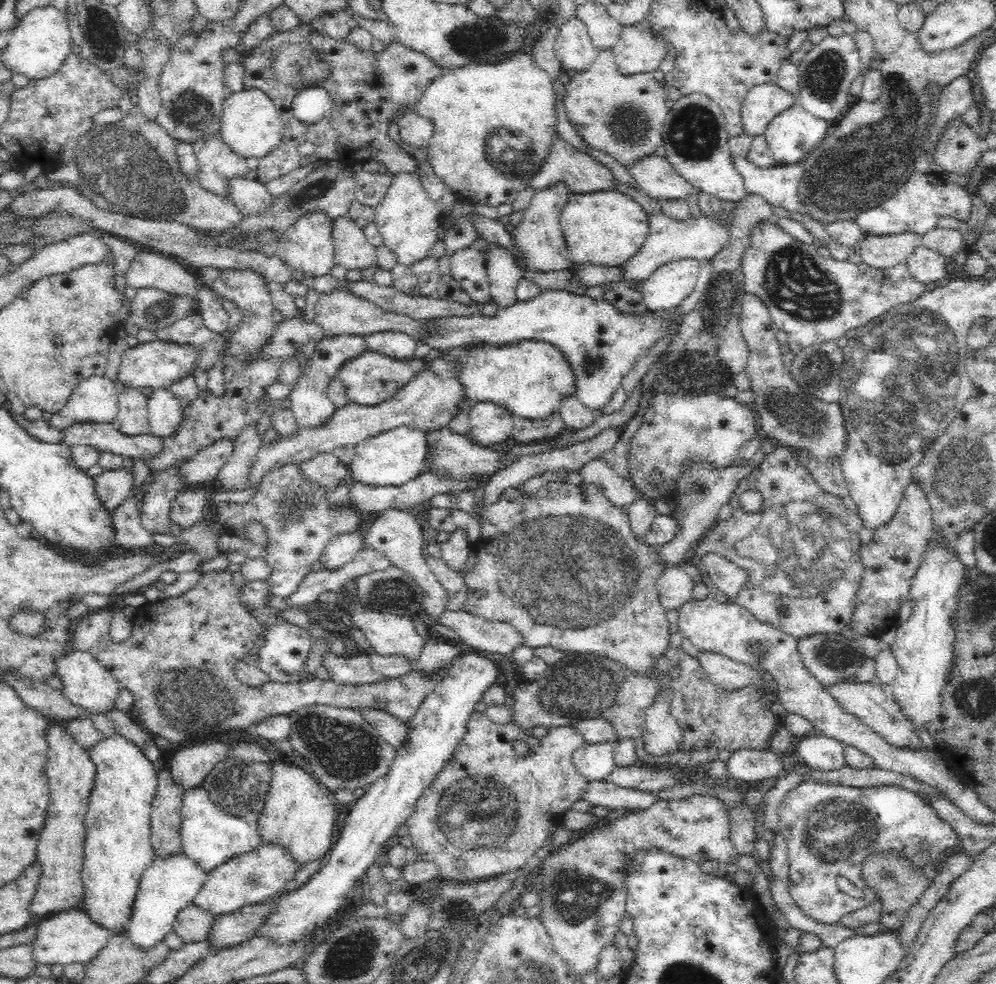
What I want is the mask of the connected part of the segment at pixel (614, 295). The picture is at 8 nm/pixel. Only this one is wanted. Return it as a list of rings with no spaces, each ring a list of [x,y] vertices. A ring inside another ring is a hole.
[[[626,280],[604,284],[598,293],[606,301],[618,306],[619,310],[646,312],[649,308],[644,304],[641,291],[642,280]]]

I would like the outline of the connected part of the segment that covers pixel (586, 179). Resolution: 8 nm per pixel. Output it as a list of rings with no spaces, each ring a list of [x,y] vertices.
[[[556,138],[556,142],[552,144],[551,154],[546,162],[540,168],[540,172],[530,182],[530,186],[540,190],[553,186],[556,183],[566,183],[568,191],[572,193],[594,193],[594,192],[616,192],[616,184],[614,184],[614,174],[607,166],[595,161],[590,155],[581,155],[579,150],[570,146],[563,138]]]

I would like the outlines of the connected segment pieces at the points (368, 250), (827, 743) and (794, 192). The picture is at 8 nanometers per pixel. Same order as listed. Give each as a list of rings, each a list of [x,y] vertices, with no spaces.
[[[348,216],[333,222],[333,246],[335,264],[348,270],[364,270],[376,265],[376,250],[364,237],[362,224]]]
[[[816,732],[799,738],[791,752],[801,764],[813,770],[831,771],[848,766],[845,744]]]
[[[736,156],[731,158],[735,170],[743,177],[747,195],[756,194],[764,198],[772,208],[784,208],[788,212],[800,212],[810,218],[807,206],[798,197],[798,186],[802,184],[804,178],[804,167],[802,163],[790,165],[775,165],[770,168],[758,168],[752,165],[744,157]]]

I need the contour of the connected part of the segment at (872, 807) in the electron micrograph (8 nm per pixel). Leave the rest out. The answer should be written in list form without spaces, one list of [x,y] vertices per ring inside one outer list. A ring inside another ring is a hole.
[[[803,780],[783,796],[778,812],[778,833],[786,841],[789,858],[789,893],[808,916],[824,924],[835,924],[844,914],[879,902],[878,890],[868,886],[864,876],[868,857],[896,853],[910,860],[916,872],[928,864],[937,869],[947,856],[955,854],[948,846],[959,844],[950,824],[940,819],[920,794],[894,785],[856,787]],[[922,842],[932,847],[920,853]],[[837,876],[850,880],[862,890],[863,896],[854,898],[842,892],[836,883]]]

